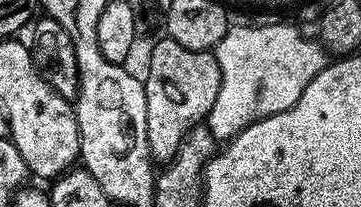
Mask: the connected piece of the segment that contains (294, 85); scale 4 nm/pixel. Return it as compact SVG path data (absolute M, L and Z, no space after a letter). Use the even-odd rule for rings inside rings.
M254 22L230 27L215 49L221 71L219 94L211 106L207 123L219 142L228 142L256 120L279 114L303 94L303 90L325 68L327 53L316 39L304 36L296 23L284 22L275 26Z

